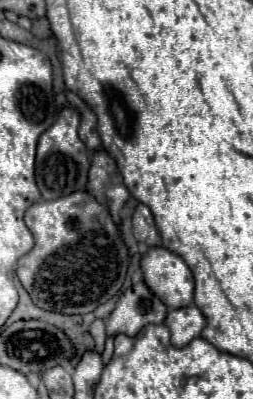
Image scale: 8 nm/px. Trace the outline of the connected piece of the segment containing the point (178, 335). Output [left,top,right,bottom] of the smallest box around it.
[165,306,205,348]

